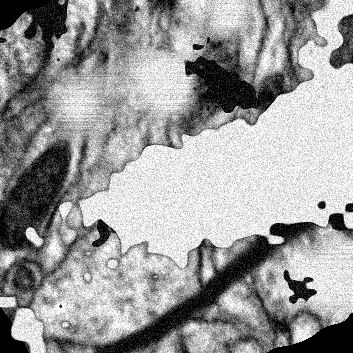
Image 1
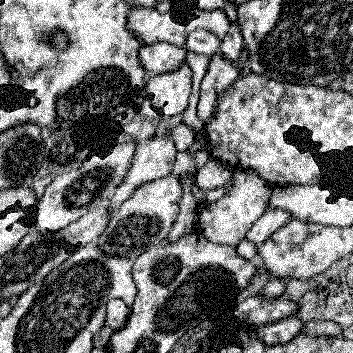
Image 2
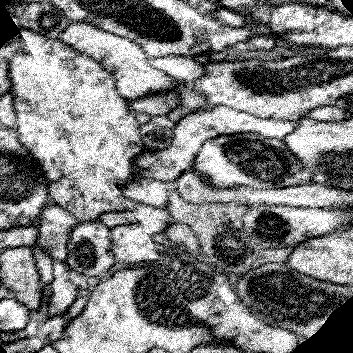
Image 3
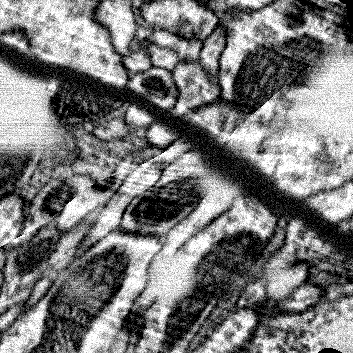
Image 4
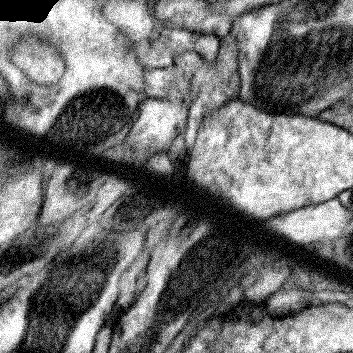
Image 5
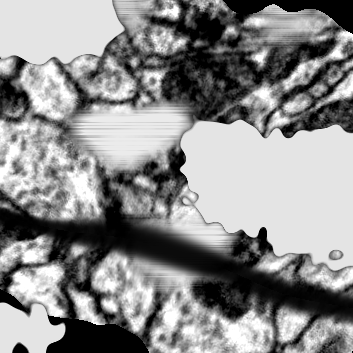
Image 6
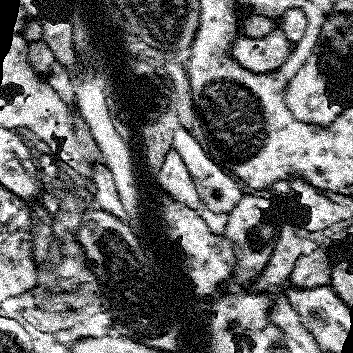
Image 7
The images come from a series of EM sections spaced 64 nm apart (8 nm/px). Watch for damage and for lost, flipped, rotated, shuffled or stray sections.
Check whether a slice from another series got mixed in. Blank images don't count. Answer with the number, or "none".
none

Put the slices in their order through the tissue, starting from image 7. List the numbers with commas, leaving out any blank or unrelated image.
7, 1, 3, 4, 5, 2, 6

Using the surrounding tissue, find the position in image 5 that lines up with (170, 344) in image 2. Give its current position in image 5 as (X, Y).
(178, 324)

